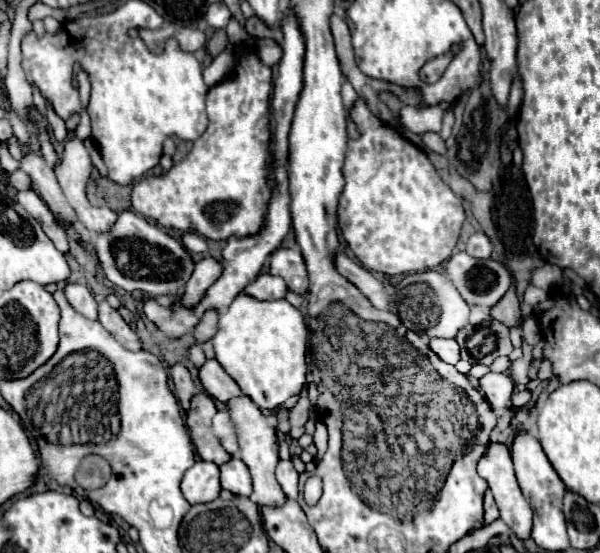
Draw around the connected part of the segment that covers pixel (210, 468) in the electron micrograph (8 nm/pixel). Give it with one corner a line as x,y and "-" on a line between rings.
202,459
196,461
184,473
184,479
180,483
180,489
182,489
182,495
186,497
186,501
190,505
214,501
222,491
218,475
220,475
218,465
214,465
210,461
202,461

